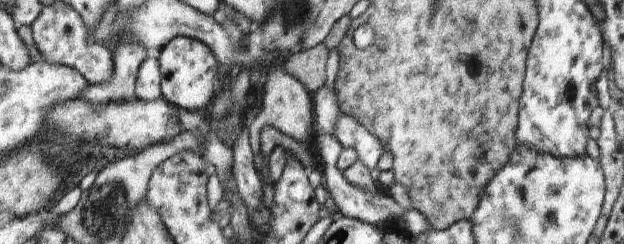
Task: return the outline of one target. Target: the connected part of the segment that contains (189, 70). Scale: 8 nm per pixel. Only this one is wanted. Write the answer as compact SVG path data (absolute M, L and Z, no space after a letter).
M173 37L160 51L161 96L180 109L199 111L223 89L216 80L219 63L215 54L199 40L190 37Z

